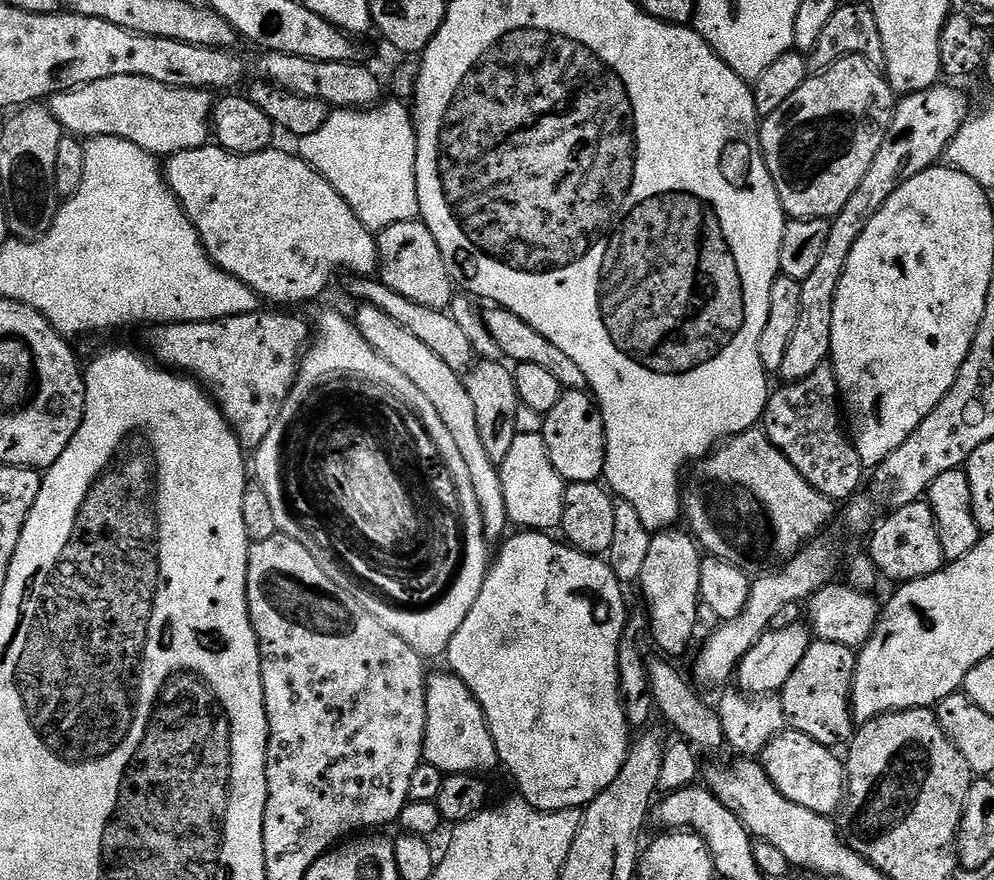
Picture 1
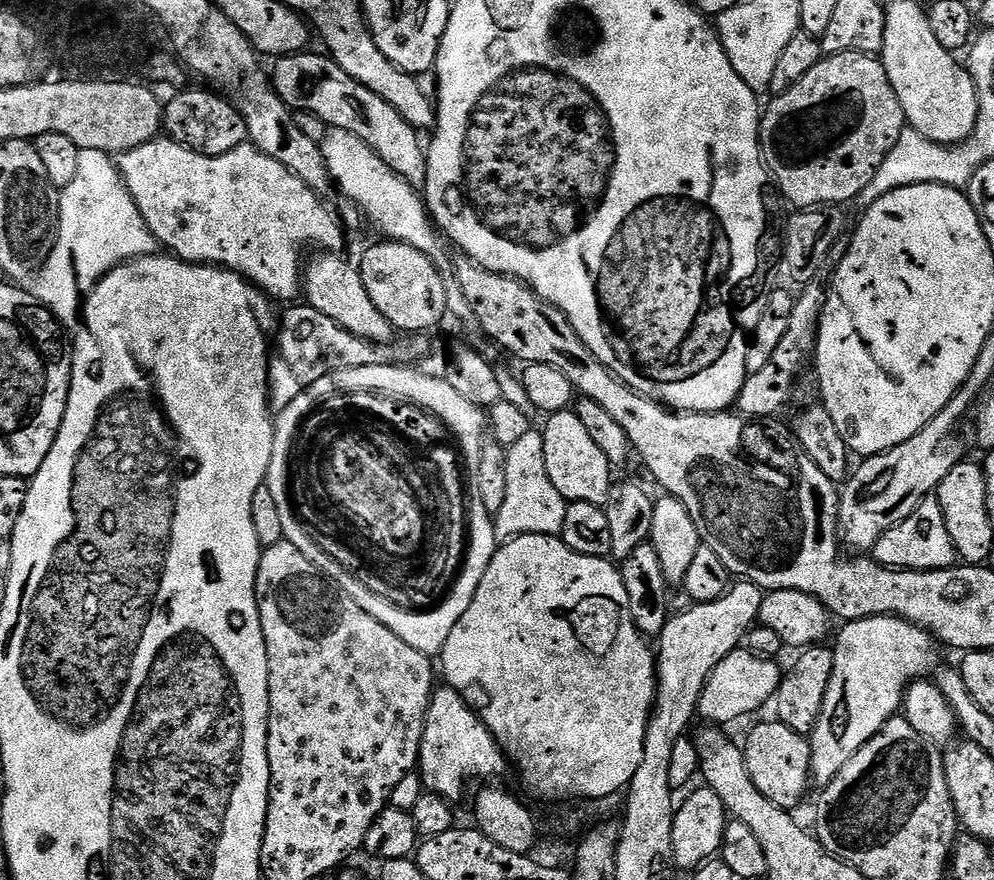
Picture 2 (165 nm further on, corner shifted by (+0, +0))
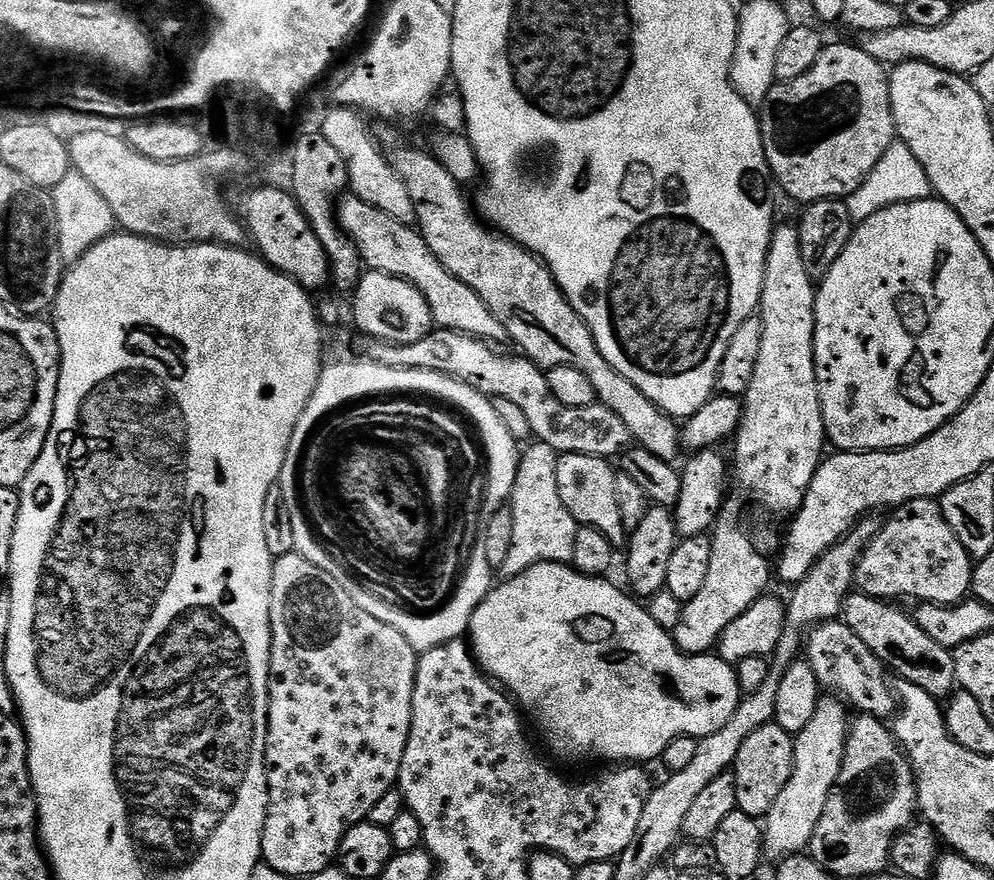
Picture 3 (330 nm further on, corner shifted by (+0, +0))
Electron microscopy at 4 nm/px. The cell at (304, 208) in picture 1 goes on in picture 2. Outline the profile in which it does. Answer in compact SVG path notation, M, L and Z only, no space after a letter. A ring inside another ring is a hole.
M157 138L123 153L118 167L129 194L161 249L188 264L229 268L273 301L292 300L301 295L300 255L307 248L339 253L344 244L346 229L339 215L333 209L331 212L324 205L327 203L312 192L298 174L290 174L282 162L274 162L274 158L262 154L250 142L230 150L230 154L203 156L173 140Z

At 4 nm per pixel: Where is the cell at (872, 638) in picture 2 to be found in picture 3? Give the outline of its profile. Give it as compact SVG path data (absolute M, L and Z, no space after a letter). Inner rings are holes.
M825 695L818 702L814 718L806 725L806 730L794 736L794 766L786 790L778 794L778 802L770 806L768 815L763 817L764 855L769 861L783 862L789 856L803 853L811 845L814 826L826 810L832 788L844 761L844 747L848 741L850 727L849 709L835 695Z

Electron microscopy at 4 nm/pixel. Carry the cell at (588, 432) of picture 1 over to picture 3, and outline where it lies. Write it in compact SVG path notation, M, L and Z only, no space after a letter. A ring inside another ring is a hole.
M563 454L558 462L558 494L562 494L562 502L566 502L566 510L570 510L577 525L598 530L598 534L606 534L614 546L620 546L625 543L626 529L622 526L614 491L616 474L617 469L609 461L590 454Z

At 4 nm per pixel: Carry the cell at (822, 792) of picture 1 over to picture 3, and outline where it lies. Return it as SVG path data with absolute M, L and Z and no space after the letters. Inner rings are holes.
M774 722L754 730L754 734L742 742L742 750L738 750L734 765L737 809L757 818L767 816L770 806L778 802L778 794L786 790L786 782L790 782L793 766L793 733L782 730Z

